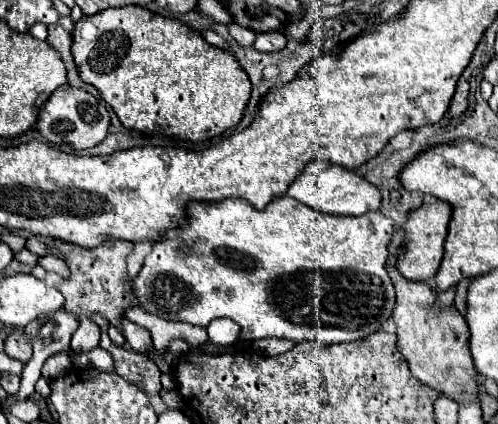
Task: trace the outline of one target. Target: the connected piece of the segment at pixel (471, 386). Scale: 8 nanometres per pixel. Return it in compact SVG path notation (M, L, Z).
M394 250L386 262L386 270L390 264L388 276L396 290L396 306L392 318L398 324L398 346L410 364L412 376L458 404L472 404L472 400L480 400L482 392L476 384L476 368L470 354L470 330L464 316L454 306L438 316L428 314L426 306L434 302L432 286L428 286L428 282L408 282L402 278L402 274L394 268L396 256L398 250Z

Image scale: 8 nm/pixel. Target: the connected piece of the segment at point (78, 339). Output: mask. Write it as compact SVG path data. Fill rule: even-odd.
M80 318L80 326L72 336L72 350L88 352L100 342L100 328L90 318Z

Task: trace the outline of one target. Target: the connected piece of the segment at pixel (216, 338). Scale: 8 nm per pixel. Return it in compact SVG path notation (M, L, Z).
M228 318L212 320L206 330L208 330L210 342L220 344L220 346L232 346L232 344L240 342L240 334L242 334L240 324L236 324L234 320L228 320Z

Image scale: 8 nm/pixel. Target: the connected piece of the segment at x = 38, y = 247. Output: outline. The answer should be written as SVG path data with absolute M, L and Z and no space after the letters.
M34 236L26 240L26 250L30 250L32 254L38 254L38 256L42 256L42 254L46 254L46 252L48 252L48 254L52 254L52 252L50 252L50 248L48 248L44 242L40 242L38 238L34 238Z

